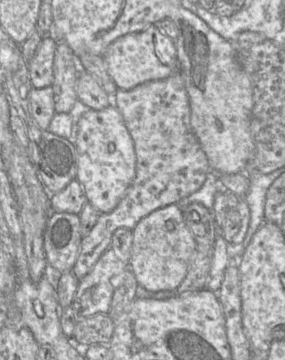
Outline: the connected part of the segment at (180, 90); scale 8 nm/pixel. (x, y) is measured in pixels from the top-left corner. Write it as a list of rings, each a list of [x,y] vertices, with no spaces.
[[[179,70],[161,80],[144,82],[131,90],[118,89],[113,104],[121,113],[128,132],[134,142],[136,154],[136,174],[118,205],[109,213],[100,213],[95,226],[88,235],[82,237],[77,260],[72,269],[77,279],[84,278],[94,267],[100,256],[111,248],[111,238],[118,228],[133,230],[137,223],[151,212],[178,202],[203,185],[207,173],[211,171],[208,159],[191,126],[189,96]]]

